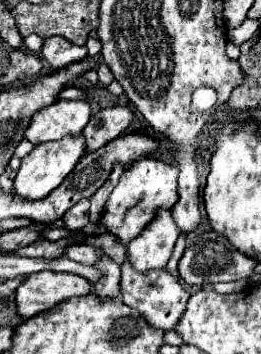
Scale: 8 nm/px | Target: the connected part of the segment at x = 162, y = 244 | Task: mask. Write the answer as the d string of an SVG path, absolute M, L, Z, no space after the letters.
M160 211L160 219L156 219L156 223L152 223L144 235L138 235L126 245L134 269L150 271L156 267L166 267L178 235L180 231L176 231L172 213Z

